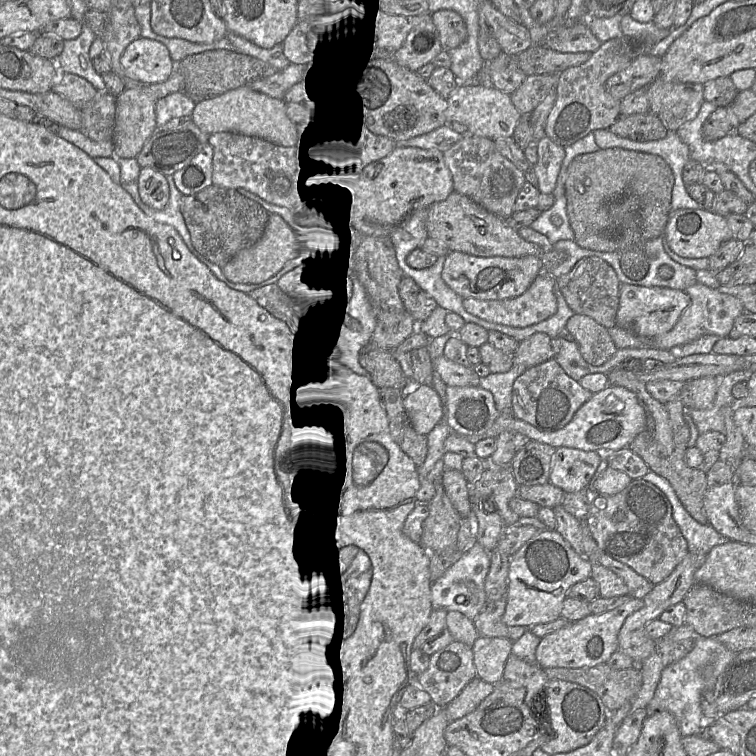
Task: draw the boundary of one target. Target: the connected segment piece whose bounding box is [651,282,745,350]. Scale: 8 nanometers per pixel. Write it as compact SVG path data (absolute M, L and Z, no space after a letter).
M698 282L684 291L690 297L690 304L670 331L651 338L653 348L670 350L704 335L717 335L720 338L728 337L735 319L745 311L741 301L736 297Z

